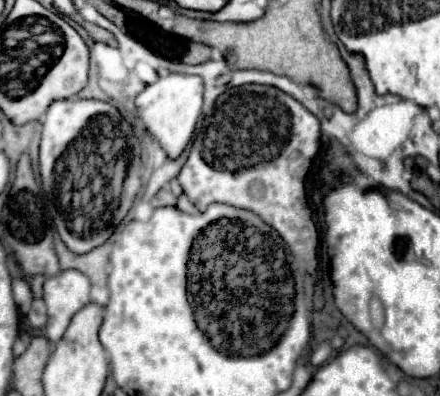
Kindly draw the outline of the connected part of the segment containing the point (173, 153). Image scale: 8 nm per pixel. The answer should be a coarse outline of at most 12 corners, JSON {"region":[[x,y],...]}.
{"region":[[167,74],[135,100],[171,160],[193,138],[203,80]]}

